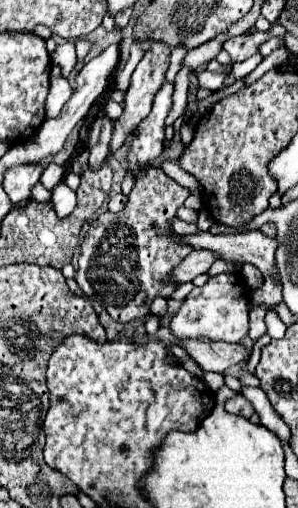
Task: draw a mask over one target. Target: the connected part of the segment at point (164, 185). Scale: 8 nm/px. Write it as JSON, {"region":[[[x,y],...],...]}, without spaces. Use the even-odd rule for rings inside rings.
{"region":[[[153,165],[139,175],[121,215],[103,213],[91,223],[81,243],[75,281],[83,295],[105,307],[115,321],[127,323],[137,317],[147,317],[149,305],[157,295],[169,299],[177,289],[163,279],[167,279],[171,269],[179,265],[183,257],[191,253],[191,249],[177,241],[169,221],[175,217],[177,207],[181,207],[187,197],[189,189],[181,187]]]}

